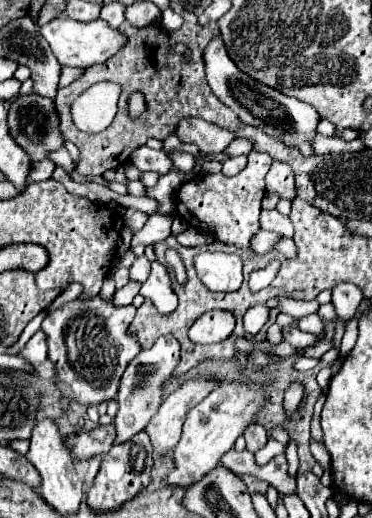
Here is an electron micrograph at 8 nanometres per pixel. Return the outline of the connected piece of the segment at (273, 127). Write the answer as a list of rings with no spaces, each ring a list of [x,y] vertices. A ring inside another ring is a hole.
[[[220,34],[210,39],[210,43],[206,45],[204,63],[206,63],[206,81],[212,89],[212,93],[224,105],[228,105],[242,123],[260,127],[266,135],[272,135],[290,147],[298,147],[302,151],[302,155],[312,155],[310,139],[316,135],[316,125],[318,125],[320,115],[310,105],[306,105],[294,97],[286,97],[280,91],[276,91],[268,85],[262,85],[262,83],[250,79],[248,75],[244,75],[242,71],[238,71],[238,67],[232,63],[232,59],[226,53],[226,47],[224,47]]]

